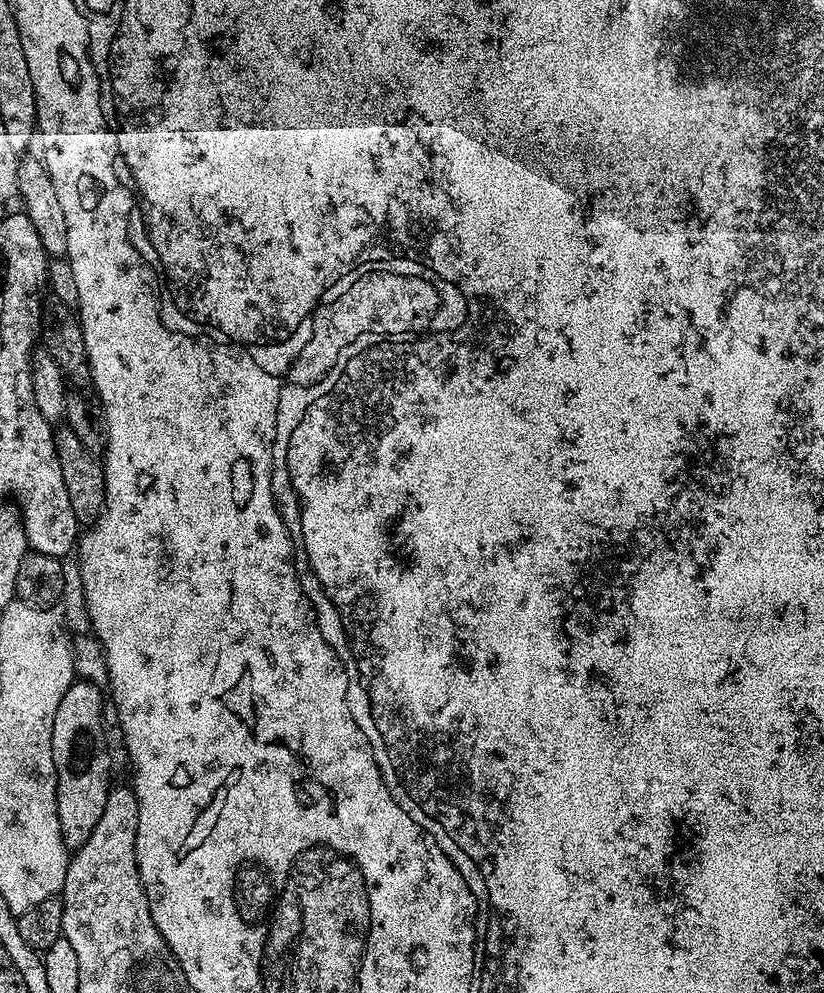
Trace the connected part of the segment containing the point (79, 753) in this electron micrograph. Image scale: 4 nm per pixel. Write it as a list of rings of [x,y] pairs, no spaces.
[[[77,679],[70,690],[62,694],[58,714],[54,714],[52,753],[56,767],[58,826],[62,826],[64,845],[70,850],[81,848],[86,838],[94,834],[94,826],[98,826],[98,818],[102,818],[102,810],[106,807],[108,793],[114,787],[114,773],[102,730],[102,701],[105,699],[100,686]]]

